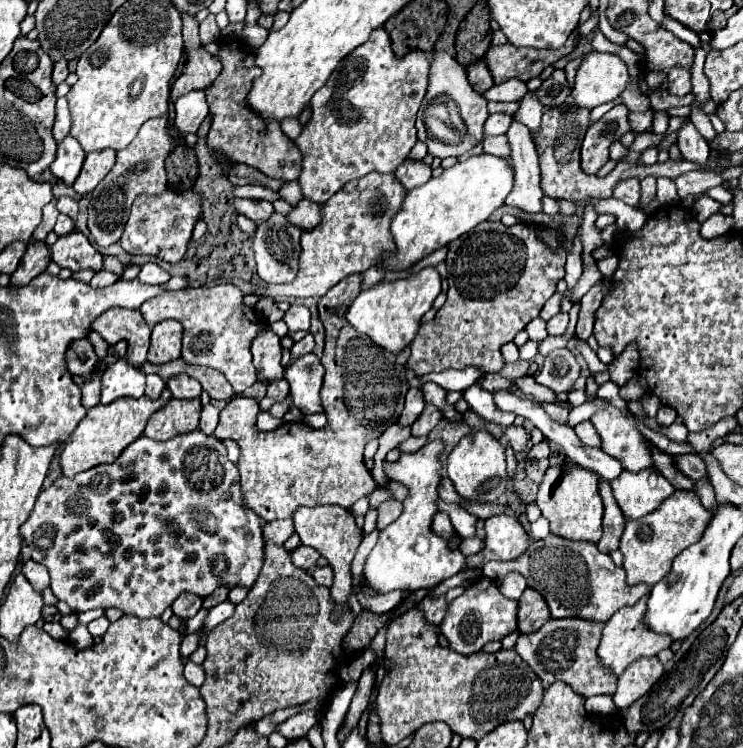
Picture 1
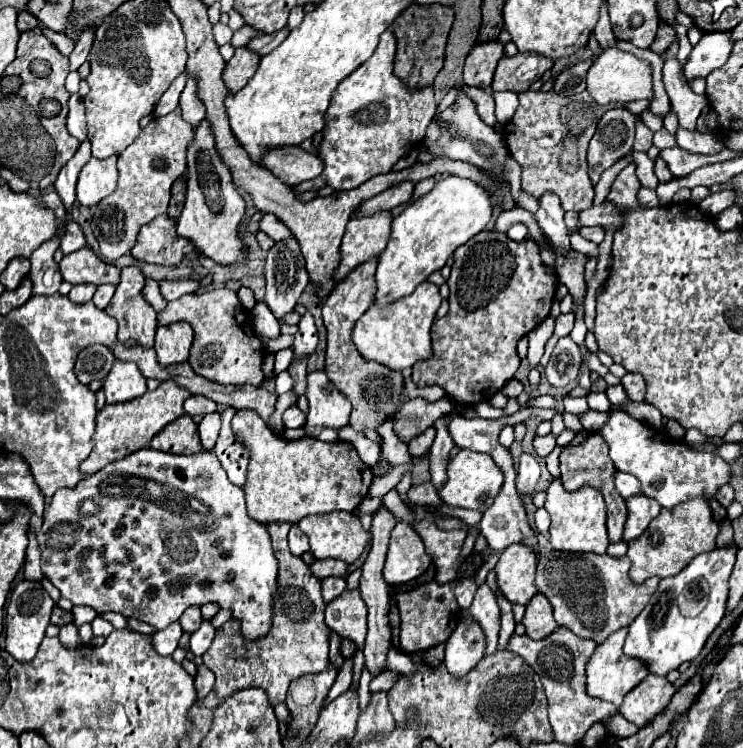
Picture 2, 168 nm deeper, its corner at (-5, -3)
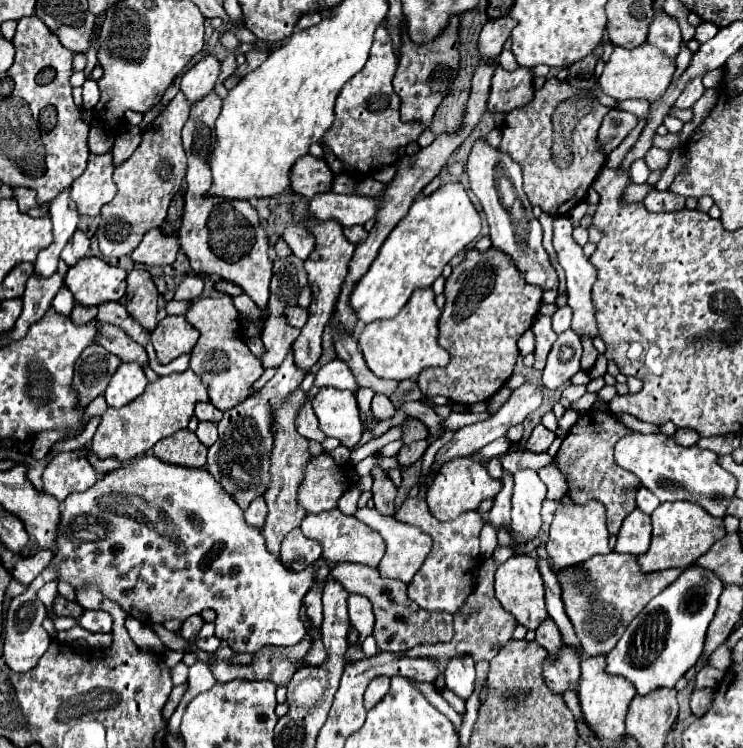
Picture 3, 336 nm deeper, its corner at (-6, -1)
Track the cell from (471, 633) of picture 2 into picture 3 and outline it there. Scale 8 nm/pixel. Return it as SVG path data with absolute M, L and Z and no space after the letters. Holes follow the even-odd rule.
M468 654L460 658L448 658L444 674L446 674L446 686L462 700L468 700L468 696L474 690L474 678L476 678L474 658L468 658Z

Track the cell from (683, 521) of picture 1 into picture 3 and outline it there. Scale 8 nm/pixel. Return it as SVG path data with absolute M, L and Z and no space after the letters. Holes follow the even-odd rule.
M664 502L652 512L652 542L648 552L638 556L642 572L656 572L666 568L688 568L692 566L708 548L726 534L724 522L708 514L702 506L694 502Z

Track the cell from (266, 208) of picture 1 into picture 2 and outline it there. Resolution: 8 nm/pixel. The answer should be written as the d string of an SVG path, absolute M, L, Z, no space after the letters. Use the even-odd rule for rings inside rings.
M265 214L263 216L263 220L261 220L261 230L267 234L267 236L271 236L273 240L287 240L287 238L291 238L293 234L291 234L291 230L283 224L283 222L279 222L275 216L271 216L271 214Z

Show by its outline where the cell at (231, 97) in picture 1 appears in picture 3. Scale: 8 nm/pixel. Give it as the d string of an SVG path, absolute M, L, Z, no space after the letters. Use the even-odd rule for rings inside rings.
M310 154L298 158L290 170L290 188L306 198L330 190L330 182L332 182L332 172L328 164L322 158Z

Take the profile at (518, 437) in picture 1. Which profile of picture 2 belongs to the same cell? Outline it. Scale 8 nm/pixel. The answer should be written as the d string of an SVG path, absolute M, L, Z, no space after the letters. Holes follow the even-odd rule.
M521 454L517 468L517 494L521 498L533 496L539 482L539 464L531 454Z

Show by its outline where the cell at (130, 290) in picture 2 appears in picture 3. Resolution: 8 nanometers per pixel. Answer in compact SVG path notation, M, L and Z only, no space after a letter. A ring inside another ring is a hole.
M132 270L126 278L128 288L126 294L120 298L120 304L128 310L128 314L144 326L148 332L152 332L158 324L158 292L152 282L152 276L148 270Z

